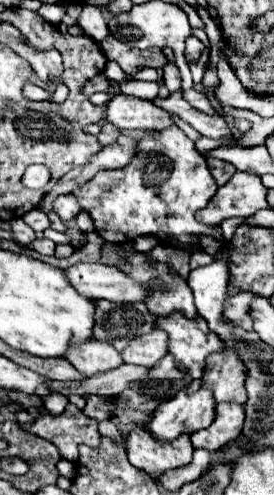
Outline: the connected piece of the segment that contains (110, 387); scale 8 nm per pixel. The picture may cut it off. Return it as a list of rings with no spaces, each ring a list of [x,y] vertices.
[[[121,365],[109,373],[99,373],[97,377],[85,377],[85,381],[49,381],[49,389],[63,393],[63,395],[103,395],[115,397],[119,395],[129,383],[147,377],[149,367],[139,365]]]

